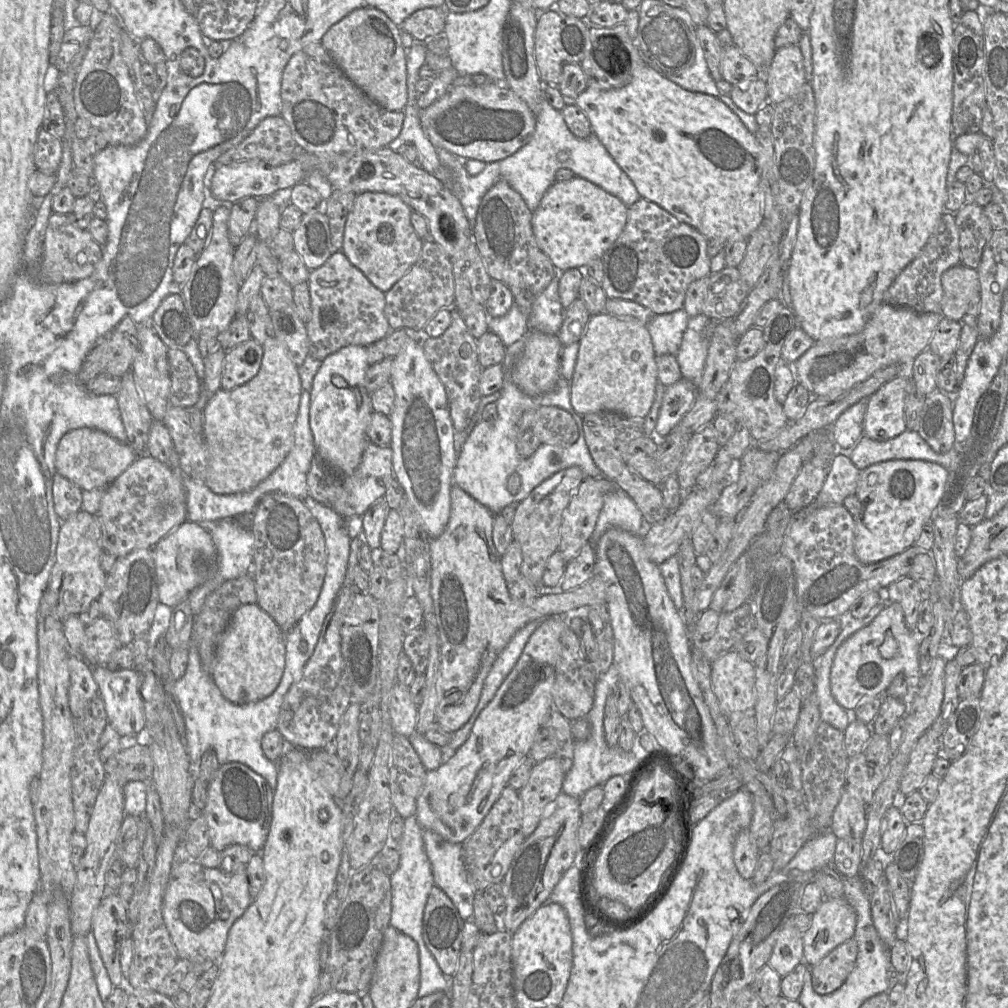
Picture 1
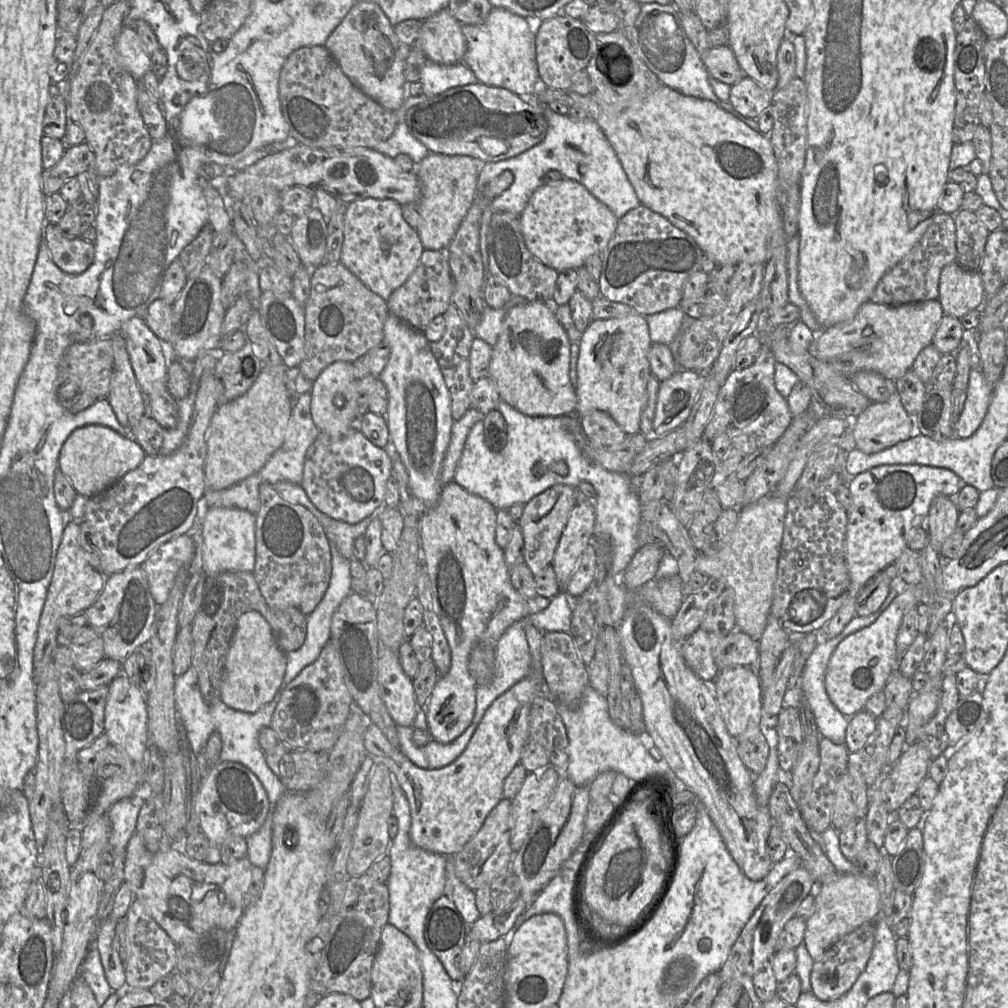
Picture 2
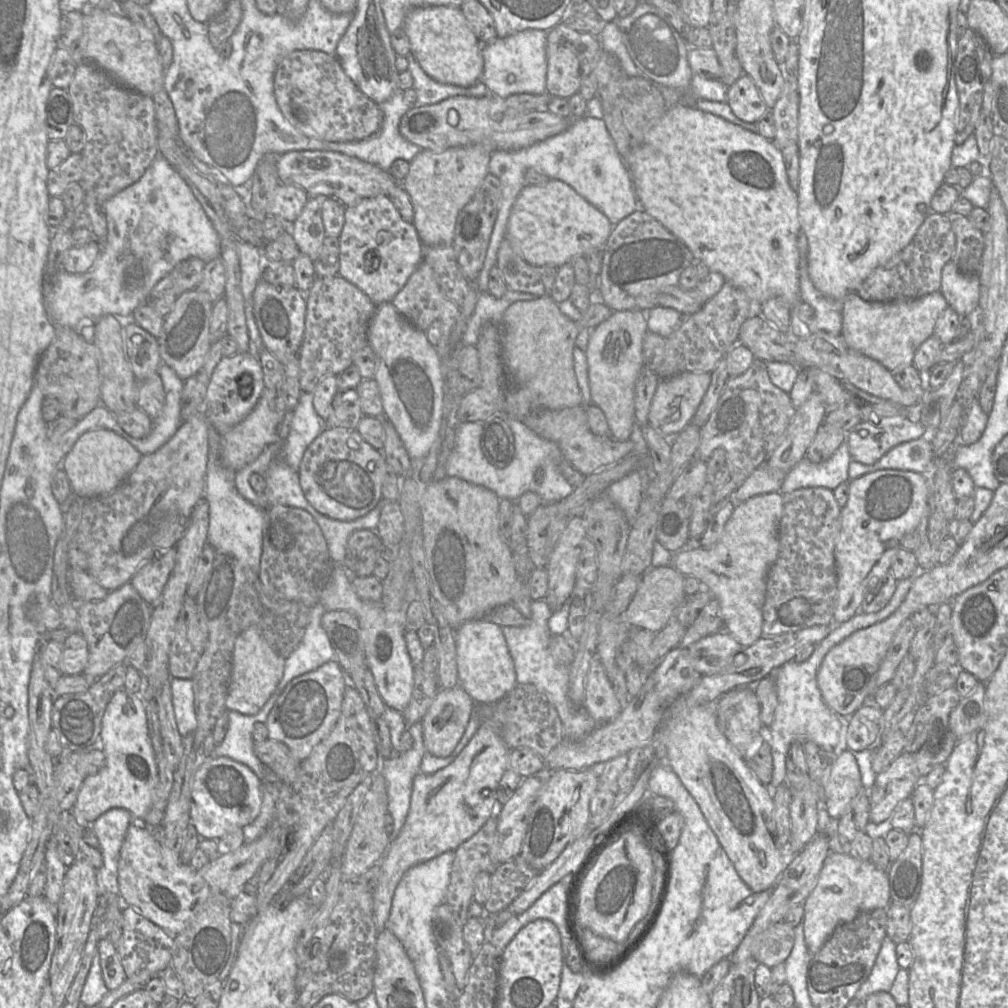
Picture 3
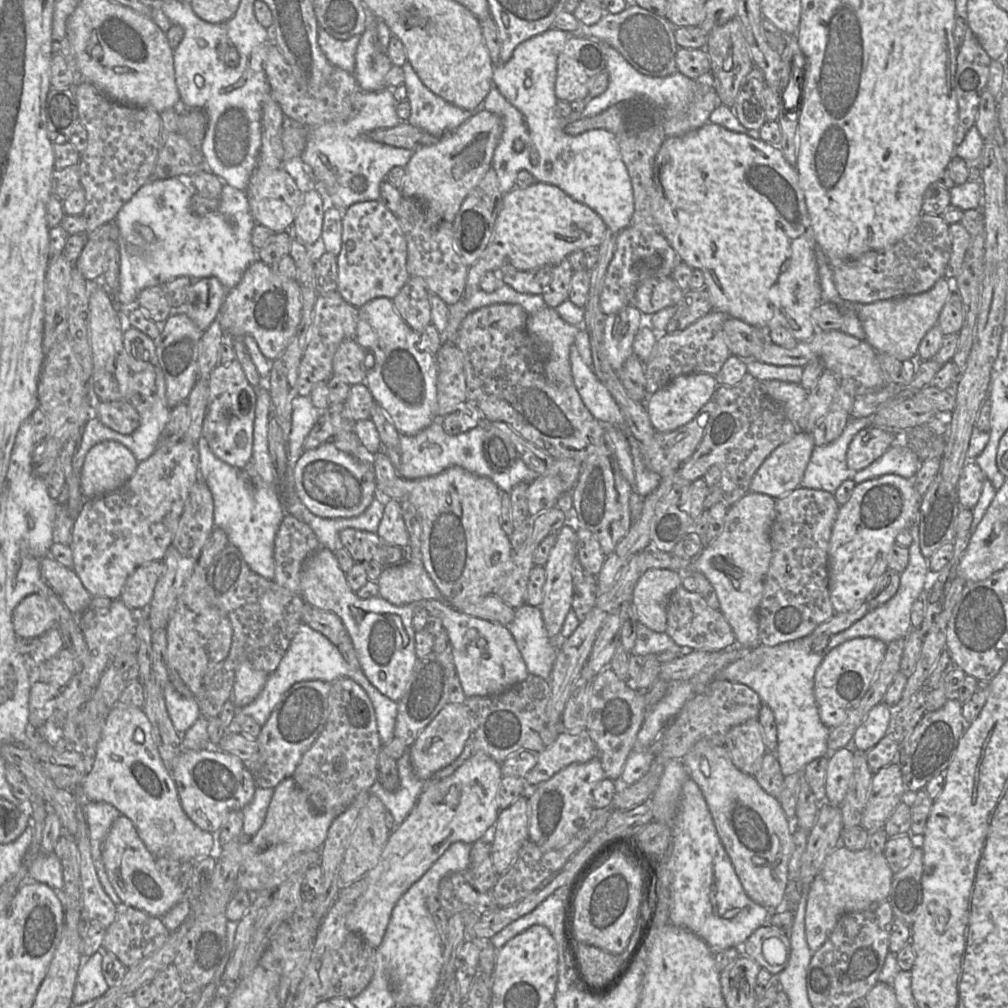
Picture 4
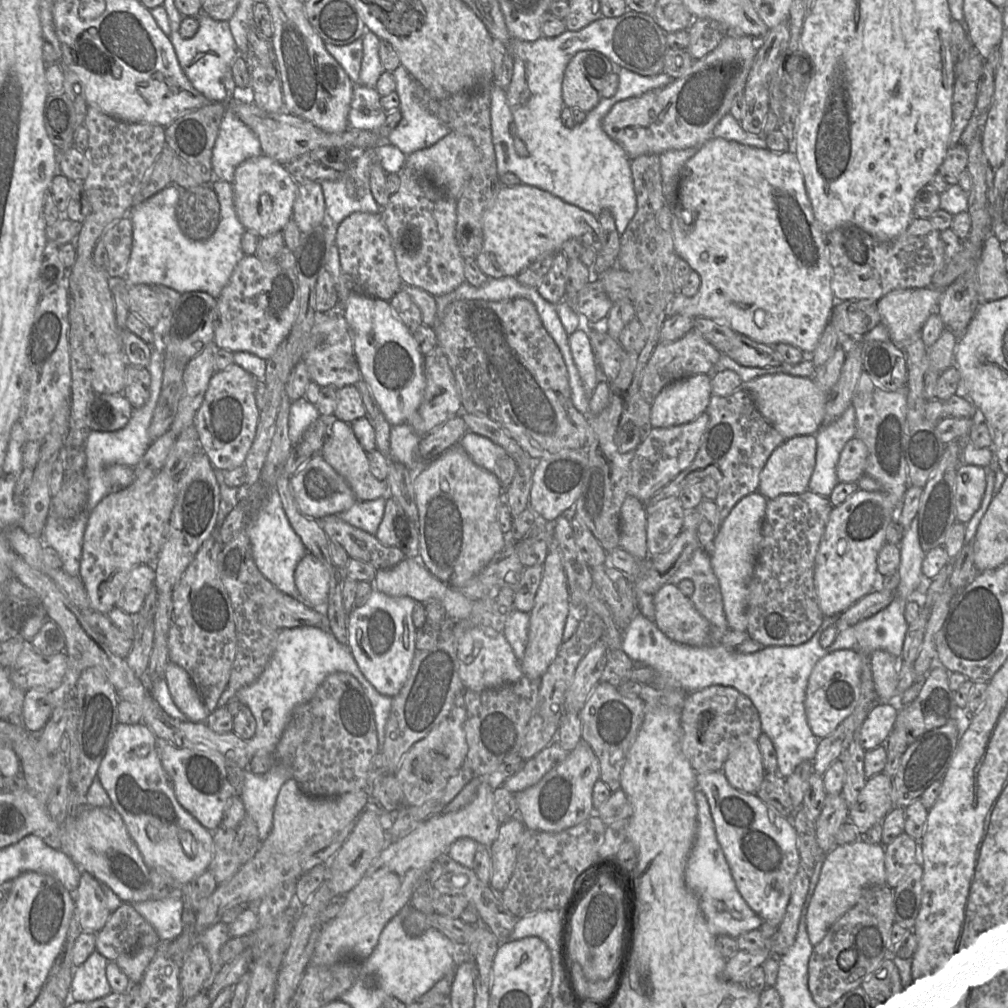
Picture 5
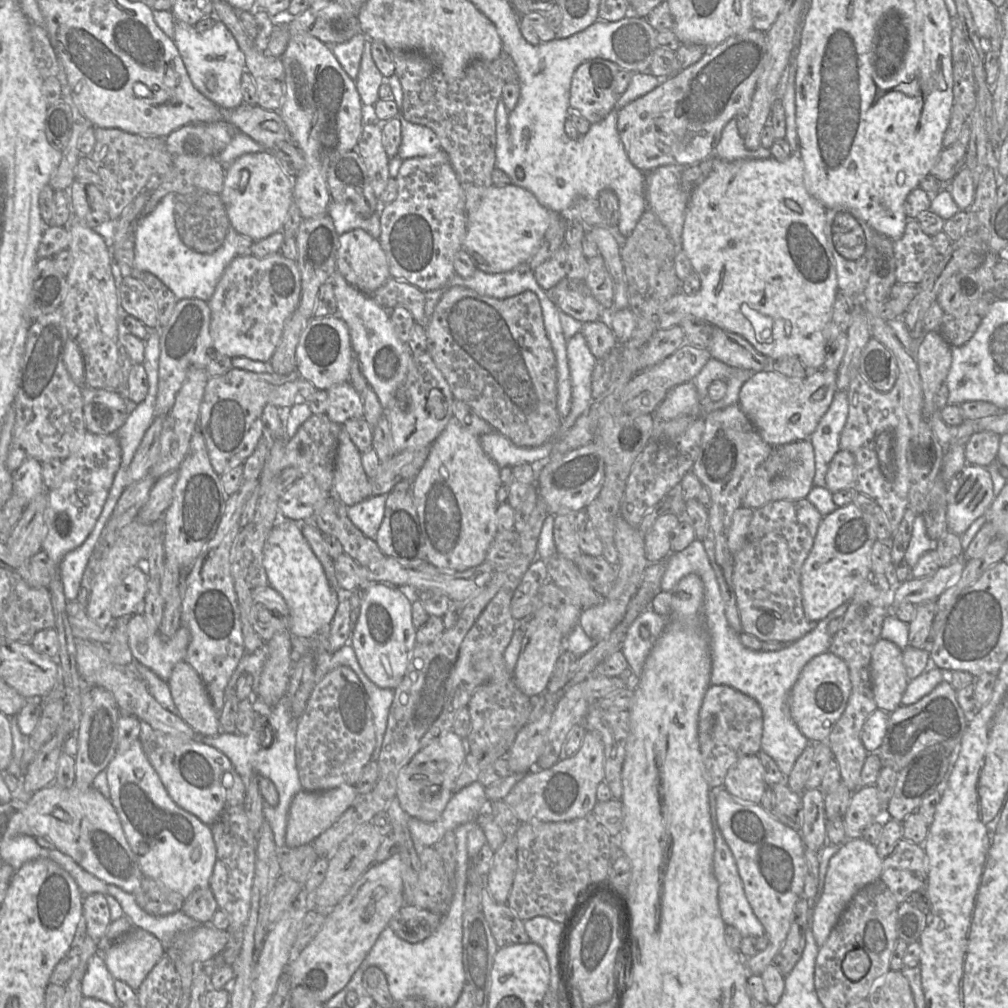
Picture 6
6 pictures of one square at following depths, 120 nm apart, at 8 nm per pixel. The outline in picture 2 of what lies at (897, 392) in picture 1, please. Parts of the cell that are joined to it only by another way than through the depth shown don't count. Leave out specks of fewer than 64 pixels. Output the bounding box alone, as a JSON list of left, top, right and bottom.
[852,392,920,454]

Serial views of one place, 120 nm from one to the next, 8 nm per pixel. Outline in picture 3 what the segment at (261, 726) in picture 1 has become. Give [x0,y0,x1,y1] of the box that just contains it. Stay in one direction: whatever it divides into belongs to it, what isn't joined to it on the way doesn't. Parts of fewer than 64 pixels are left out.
[171,678,281,784]

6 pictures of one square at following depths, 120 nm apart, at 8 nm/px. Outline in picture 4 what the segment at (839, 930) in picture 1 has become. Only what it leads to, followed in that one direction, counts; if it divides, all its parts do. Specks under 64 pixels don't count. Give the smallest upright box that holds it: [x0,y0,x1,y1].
[805,846,893,954]

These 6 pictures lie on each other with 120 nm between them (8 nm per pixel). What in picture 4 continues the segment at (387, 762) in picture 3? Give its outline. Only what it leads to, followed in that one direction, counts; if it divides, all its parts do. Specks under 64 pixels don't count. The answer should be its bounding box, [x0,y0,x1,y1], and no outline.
[369,748,425,826]

